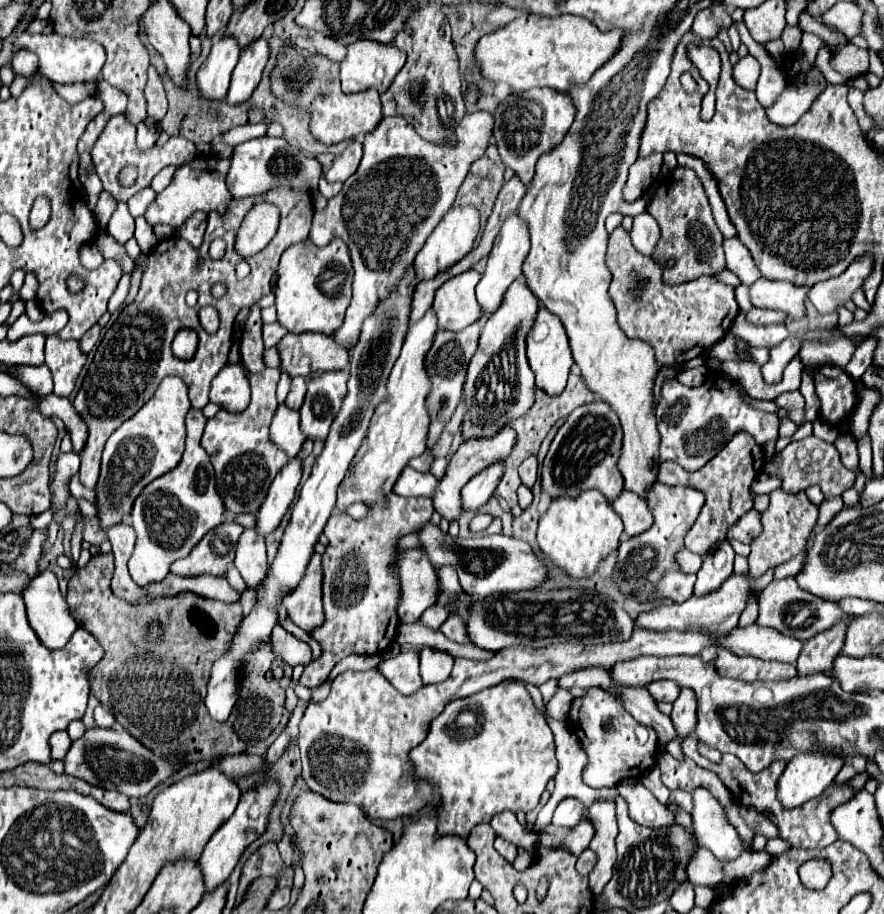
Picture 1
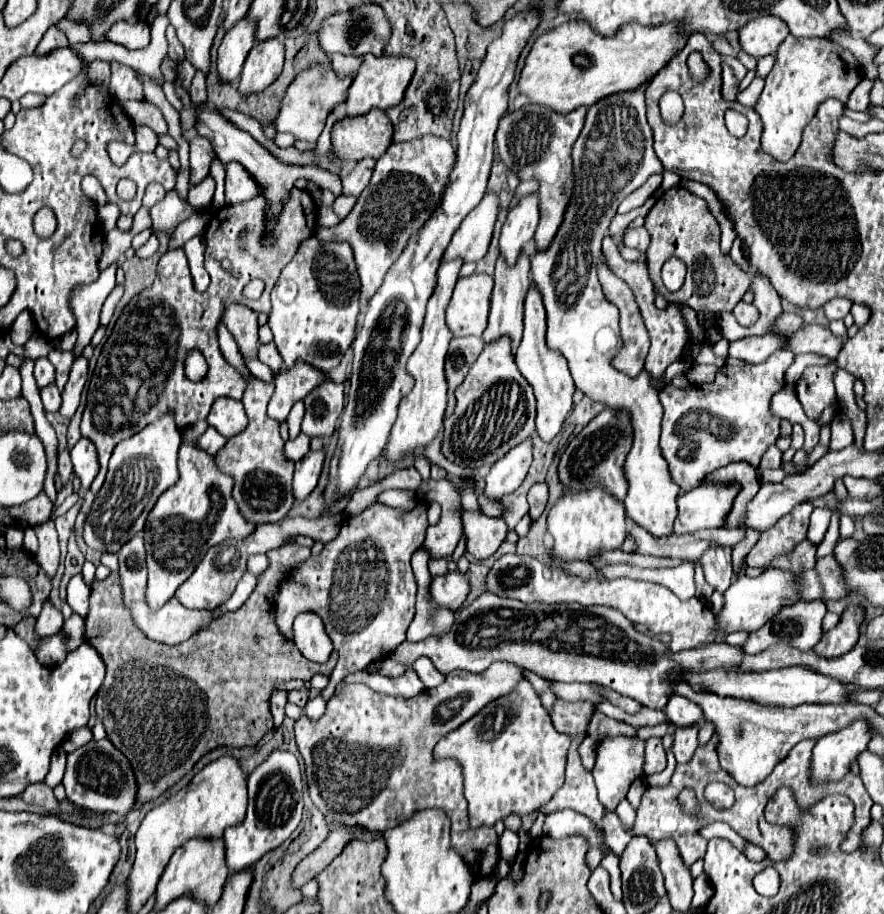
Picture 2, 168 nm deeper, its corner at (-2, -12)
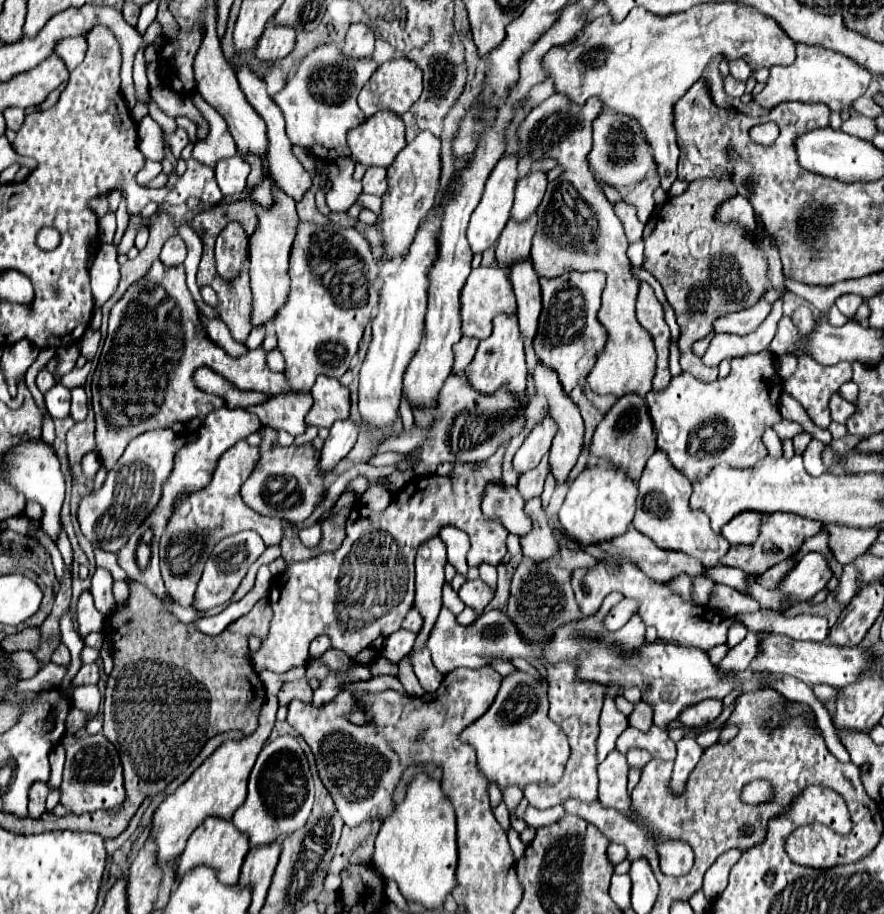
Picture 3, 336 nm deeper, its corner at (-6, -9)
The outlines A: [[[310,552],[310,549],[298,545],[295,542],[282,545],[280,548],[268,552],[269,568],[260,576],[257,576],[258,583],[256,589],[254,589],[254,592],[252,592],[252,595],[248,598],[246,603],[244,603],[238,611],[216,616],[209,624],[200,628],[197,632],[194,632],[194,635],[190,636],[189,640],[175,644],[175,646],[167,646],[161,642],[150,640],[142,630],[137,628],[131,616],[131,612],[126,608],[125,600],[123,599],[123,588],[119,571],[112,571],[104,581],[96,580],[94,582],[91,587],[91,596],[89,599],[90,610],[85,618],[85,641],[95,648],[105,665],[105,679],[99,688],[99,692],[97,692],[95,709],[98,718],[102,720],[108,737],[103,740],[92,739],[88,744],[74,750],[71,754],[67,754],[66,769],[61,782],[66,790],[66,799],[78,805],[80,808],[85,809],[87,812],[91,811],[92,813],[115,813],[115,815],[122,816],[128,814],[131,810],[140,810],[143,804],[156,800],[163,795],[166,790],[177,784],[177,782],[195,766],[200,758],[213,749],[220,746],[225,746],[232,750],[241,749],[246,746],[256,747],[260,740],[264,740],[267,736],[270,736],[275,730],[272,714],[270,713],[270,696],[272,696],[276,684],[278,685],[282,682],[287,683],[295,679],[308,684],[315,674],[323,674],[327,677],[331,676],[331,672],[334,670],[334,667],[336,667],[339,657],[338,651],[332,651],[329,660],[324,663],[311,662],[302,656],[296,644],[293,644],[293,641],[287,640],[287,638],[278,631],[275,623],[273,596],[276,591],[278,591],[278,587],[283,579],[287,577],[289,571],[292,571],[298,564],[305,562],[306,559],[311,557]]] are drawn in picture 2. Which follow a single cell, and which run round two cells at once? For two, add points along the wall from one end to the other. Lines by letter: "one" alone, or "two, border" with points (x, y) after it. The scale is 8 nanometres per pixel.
A: two, border (106, 737), (125, 757), (132, 769), (136, 781), (136, 797), (132, 806), (133, 809)

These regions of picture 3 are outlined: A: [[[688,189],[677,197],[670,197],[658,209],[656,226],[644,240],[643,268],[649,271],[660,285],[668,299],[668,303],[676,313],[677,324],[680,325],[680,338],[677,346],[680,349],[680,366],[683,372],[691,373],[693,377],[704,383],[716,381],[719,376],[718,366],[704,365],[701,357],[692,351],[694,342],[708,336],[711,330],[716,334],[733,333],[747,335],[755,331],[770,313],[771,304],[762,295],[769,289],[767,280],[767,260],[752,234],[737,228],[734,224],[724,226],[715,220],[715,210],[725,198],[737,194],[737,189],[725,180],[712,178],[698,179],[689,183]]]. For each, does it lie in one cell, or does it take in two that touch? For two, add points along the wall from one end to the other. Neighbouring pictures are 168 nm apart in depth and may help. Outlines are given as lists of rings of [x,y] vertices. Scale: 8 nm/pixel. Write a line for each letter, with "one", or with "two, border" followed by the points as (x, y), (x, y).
A: two, border (761, 298), (749, 306), (720, 316), (712, 324), (713, 329)

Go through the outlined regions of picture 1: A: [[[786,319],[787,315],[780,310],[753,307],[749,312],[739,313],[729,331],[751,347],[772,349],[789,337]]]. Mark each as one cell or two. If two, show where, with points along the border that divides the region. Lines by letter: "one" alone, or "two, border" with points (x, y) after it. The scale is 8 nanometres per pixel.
A: two, border (745, 313), (744, 317), (750, 323), (784, 323)

